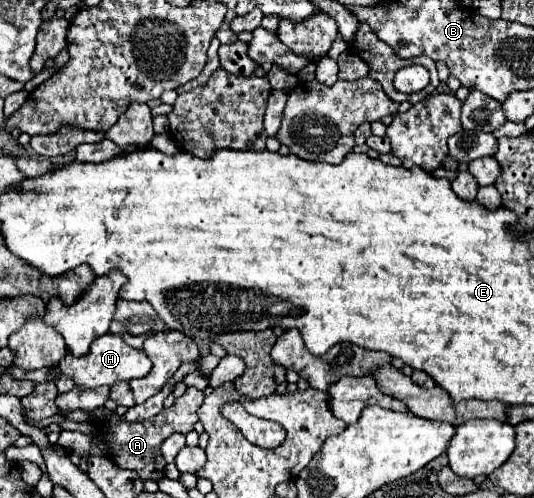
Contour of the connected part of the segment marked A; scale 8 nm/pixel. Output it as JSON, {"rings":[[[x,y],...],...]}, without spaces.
{"rings":[[[188,387],[186,393],[182,397],[178,397],[174,401],[172,407],[166,407],[162,409],[158,415],[150,417],[148,421],[134,421],[134,423],[126,423],[126,421],[120,421],[118,415],[112,415],[108,421],[102,421],[100,425],[96,423],[96,427],[100,431],[106,431],[108,429],[108,439],[110,439],[110,459],[122,467],[122,469],[134,469],[138,471],[140,479],[146,481],[146,479],[162,479],[164,477],[164,457],[160,453],[160,445],[164,439],[168,439],[172,433],[188,433],[194,429],[194,425],[198,423],[198,409],[204,401],[204,393],[198,391],[196,387]]]}

